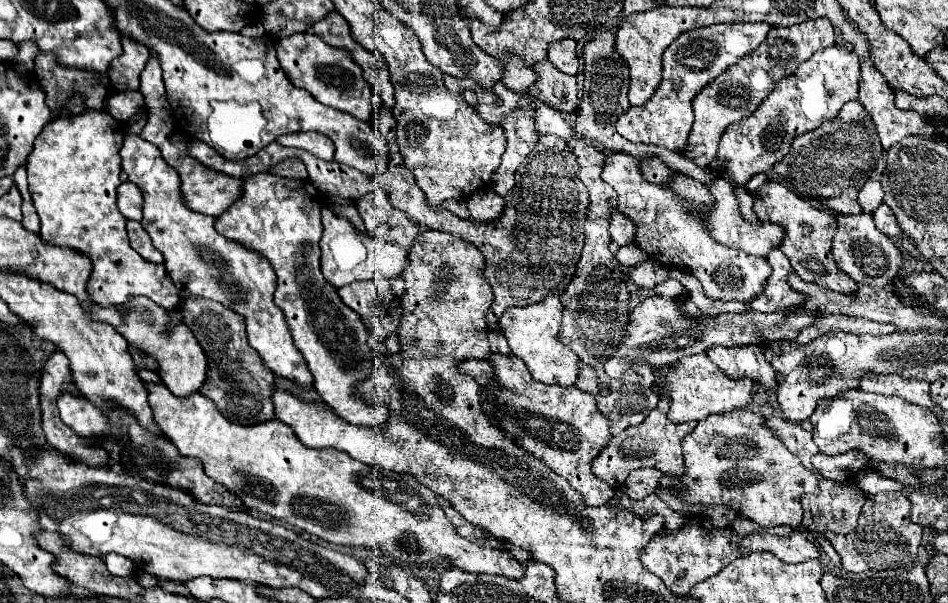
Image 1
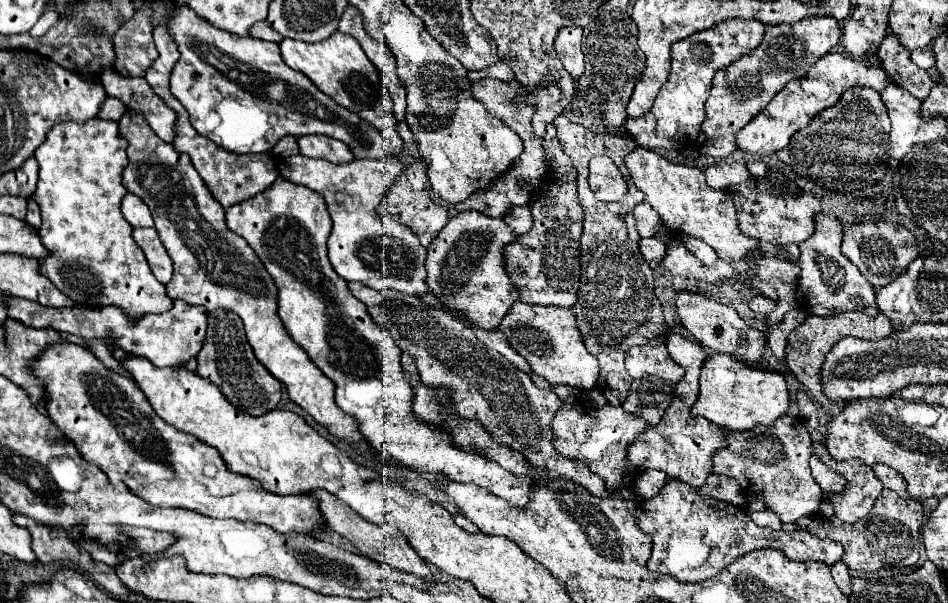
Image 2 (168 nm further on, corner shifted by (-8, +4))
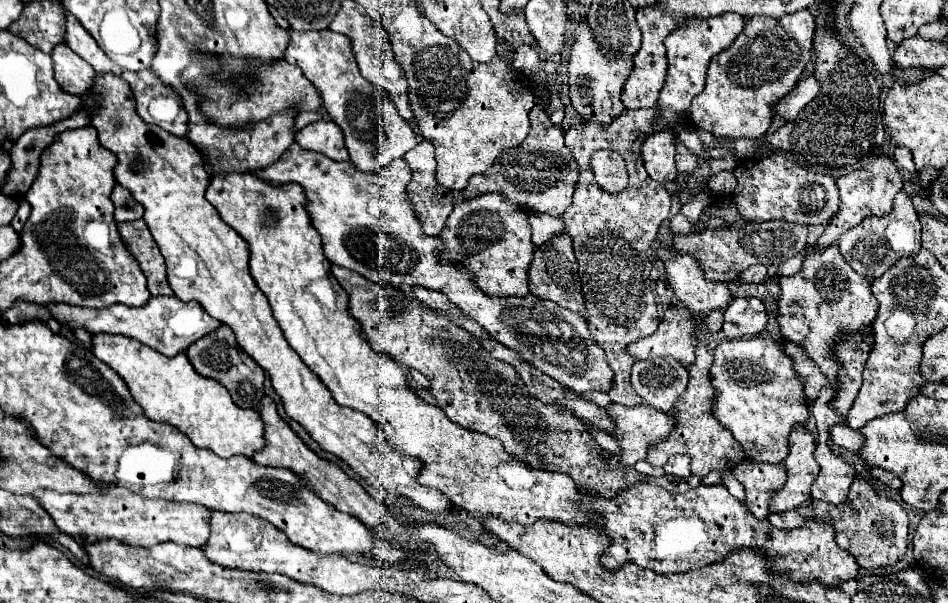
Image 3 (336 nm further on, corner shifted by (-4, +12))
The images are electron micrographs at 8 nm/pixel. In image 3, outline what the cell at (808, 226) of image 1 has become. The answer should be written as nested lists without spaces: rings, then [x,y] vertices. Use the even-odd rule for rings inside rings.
[[[837,246],[829,248],[805,248],[805,264],[797,276],[783,276],[779,280],[781,286],[781,300],[779,300],[779,326],[783,338],[801,344],[807,354],[817,362],[821,372],[831,380],[831,386],[819,392],[811,412],[817,422],[817,430],[823,440],[829,438],[829,428],[833,424],[843,422],[831,408],[829,400],[833,398],[833,386],[837,378],[837,362],[831,358],[833,340],[841,330],[861,330],[865,324],[873,324],[877,314],[877,298],[871,292],[871,284],[867,278],[857,274],[841,256]]]

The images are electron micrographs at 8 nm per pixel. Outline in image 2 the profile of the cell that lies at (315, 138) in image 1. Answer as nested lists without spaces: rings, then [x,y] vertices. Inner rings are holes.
[[[313,134],[313,136],[299,136],[297,140],[299,140],[301,156],[321,158],[321,160],[327,160],[333,164],[345,164],[345,162],[353,160],[351,150],[343,142],[339,142],[331,136]]]

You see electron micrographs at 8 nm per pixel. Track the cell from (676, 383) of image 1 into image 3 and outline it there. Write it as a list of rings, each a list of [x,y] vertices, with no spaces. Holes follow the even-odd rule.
[[[751,338],[751,340],[723,340],[713,352],[711,364],[711,384],[715,394],[711,398],[711,412],[715,418],[733,434],[733,438],[743,446],[745,456],[755,462],[783,462],[789,448],[787,436],[793,424],[803,424],[809,416],[807,400],[803,394],[803,384],[797,378],[791,360],[771,338]]]

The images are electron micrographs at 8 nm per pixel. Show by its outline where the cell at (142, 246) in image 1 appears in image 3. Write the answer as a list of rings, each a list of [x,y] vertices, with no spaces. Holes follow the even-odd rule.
[[[133,220],[133,222],[121,222],[119,234],[123,242],[127,244],[129,252],[137,258],[141,264],[141,270],[147,276],[147,286],[153,296],[171,296],[171,288],[165,278],[165,260],[161,256],[161,250],[157,242],[153,240],[145,220]]]

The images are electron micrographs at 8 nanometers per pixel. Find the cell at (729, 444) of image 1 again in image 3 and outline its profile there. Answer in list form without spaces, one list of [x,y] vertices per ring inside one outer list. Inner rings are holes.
[[[797,424],[789,434],[789,456],[785,462],[787,482],[779,488],[769,502],[770,512],[787,512],[807,502],[811,496],[811,482],[819,472],[819,464],[813,458],[815,440],[803,424]]]

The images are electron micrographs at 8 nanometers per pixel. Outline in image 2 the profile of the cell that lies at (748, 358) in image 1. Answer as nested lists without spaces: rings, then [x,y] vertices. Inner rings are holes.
[[[683,290],[683,292],[677,292],[675,294],[675,306],[677,306],[677,314],[679,314],[683,326],[705,348],[711,348],[711,350],[723,352],[723,354],[733,354],[737,360],[745,360],[747,364],[757,364],[761,360],[763,350],[765,350],[763,332],[751,328],[737,314],[735,308],[725,306],[721,302],[715,302],[711,298],[699,296],[699,294],[693,294],[689,290]]]

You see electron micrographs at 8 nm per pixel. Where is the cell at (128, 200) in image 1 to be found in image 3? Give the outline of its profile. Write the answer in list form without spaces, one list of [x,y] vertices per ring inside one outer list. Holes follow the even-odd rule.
[[[115,186],[111,200],[115,202],[115,220],[125,222],[125,220],[139,220],[143,218],[143,206],[131,196],[131,192],[123,186]]]

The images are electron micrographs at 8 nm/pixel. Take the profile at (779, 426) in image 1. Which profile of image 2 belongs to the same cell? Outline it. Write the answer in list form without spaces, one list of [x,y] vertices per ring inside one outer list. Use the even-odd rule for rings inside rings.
[[[815,442],[815,456],[819,456],[831,470],[843,474],[847,478],[847,488],[841,494],[831,496],[831,504],[835,508],[835,516],[841,522],[853,524],[863,518],[863,514],[869,514],[869,510],[875,504],[875,498],[879,496],[879,490],[883,490],[883,484],[877,480],[873,468],[867,464],[861,464],[861,460],[845,460],[835,462],[825,444]]]

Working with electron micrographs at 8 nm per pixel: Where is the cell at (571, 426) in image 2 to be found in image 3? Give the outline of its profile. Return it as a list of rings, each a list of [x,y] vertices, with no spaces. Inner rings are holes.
[[[609,404],[607,412],[613,416],[613,424],[617,422],[617,432],[613,432],[613,438],[619,442],[619,460],[625,466],[645,460],[649,444],[663,440],[673,430],[671,416],[645,404],[633,408]]]

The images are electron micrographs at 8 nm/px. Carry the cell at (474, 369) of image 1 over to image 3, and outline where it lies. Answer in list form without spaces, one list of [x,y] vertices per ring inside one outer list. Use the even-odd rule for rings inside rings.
[[[331,266],[331,270],[337,282],[349,294],[349,310],[361,322],[363,330],[369,334],[373,348],[427,376],[431,380],[429,394],[437,400],[437,406],[455,424],[497,438],[499,442],[503,442],[503,448],[513,458],[519,458],[531,468],[543,468],[543,470],[547,468],[551,472],[569,474],[575,480],[577,488],[585,492],[593,492],[595,496],[613,498],[617,492],[621,492],[621,488],[629,488],[629,484],[651,482],[649,476],[639,474],[633,468],[623,468],[617,456],[609,454],[607,450],[601,450],[595,444],[589,444],[593,442],[593,438],[589,436],[589,432],[583,428],[579,420],[573,420],[573,416],[569,416],[569,412],[565,412],[563,408],[553,408],[553,404],[541,404],[541,400],[529,396],[529,392],[525,392],[525,384],[521,384],[521,376],[517,376],[517,372],[513,372],[509,364],[501,364],[501,360],[493,360],[489,352],[481,352],[481,344],[477,344],[477,338],[471,332],[455,326],[447,318],[437,316],[429,306],[425,306],[415,296],[403,296],[403,292],[397,286],[383,286],[371,282],[353,270],[337,268],[337,266]]]

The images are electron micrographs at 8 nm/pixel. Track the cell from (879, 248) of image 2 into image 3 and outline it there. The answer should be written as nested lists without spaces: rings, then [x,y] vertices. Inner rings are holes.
[[[899,192],[891,214],[887,214],[883,218],[871,216],[869,220],[863,220],[861,224],[857,224],[857,228],[851,228],[849,232],[841,234],[837,246],[843,254],[843,258],[851,264],[851,268],[865,278],[879,278],[897,260],[917,254],[921,248],[921,222],[911,204],[911,198],[905,192]]]

